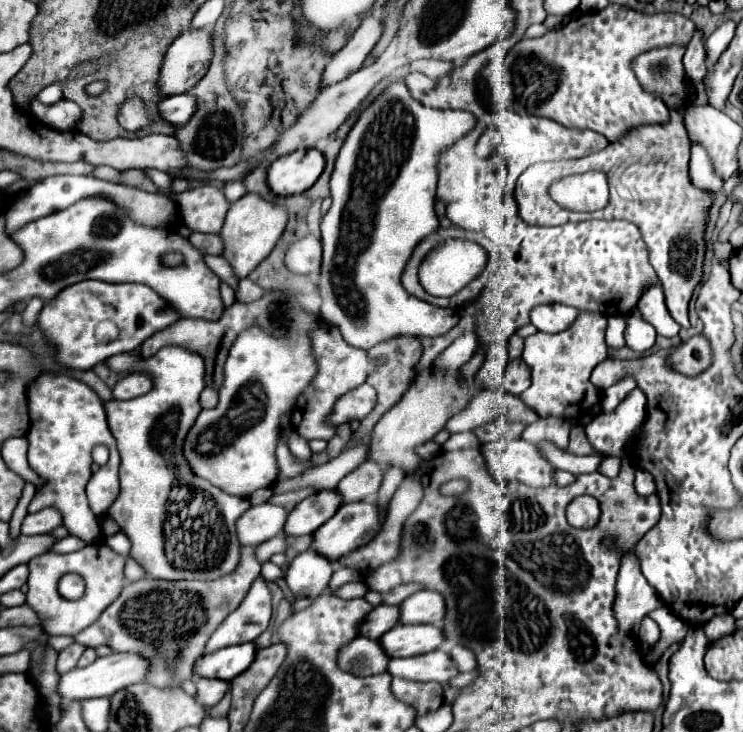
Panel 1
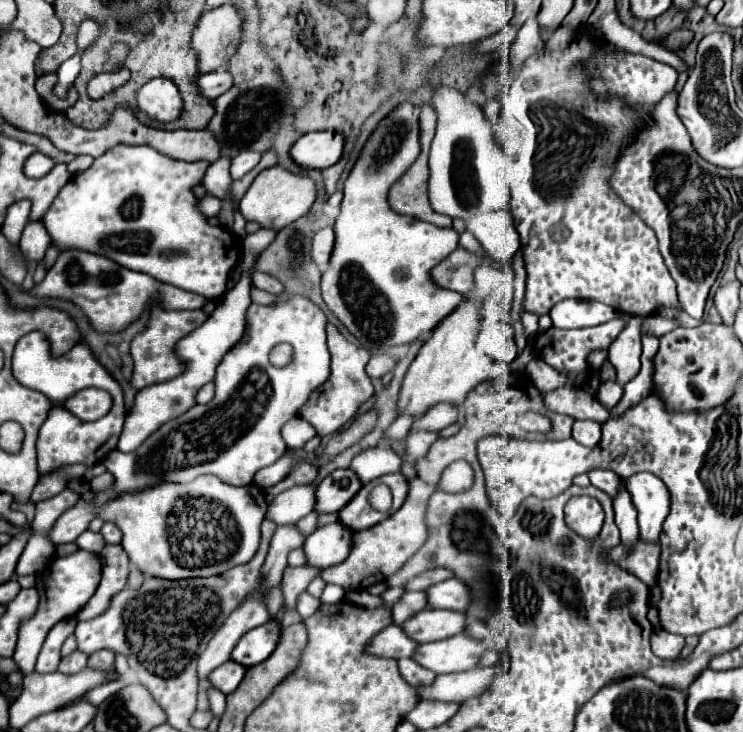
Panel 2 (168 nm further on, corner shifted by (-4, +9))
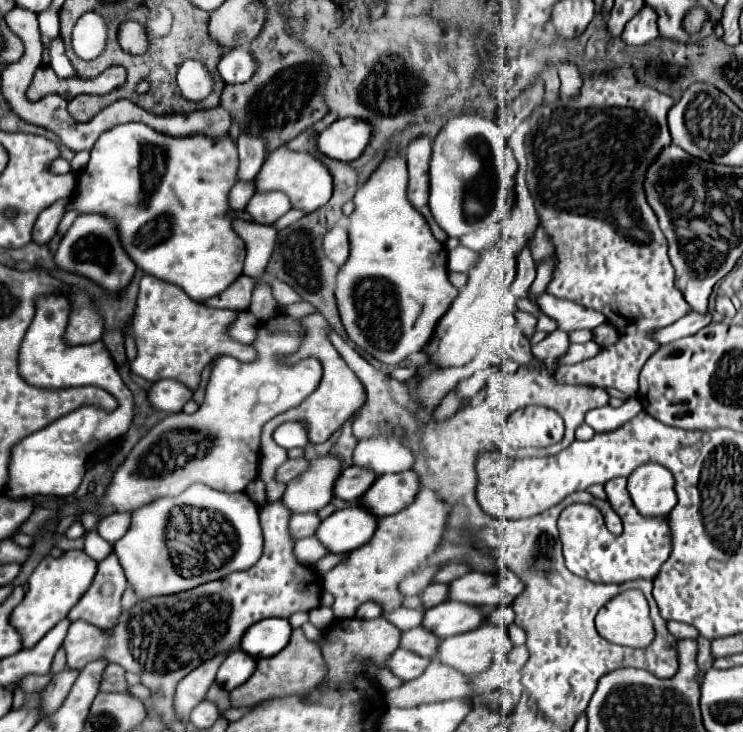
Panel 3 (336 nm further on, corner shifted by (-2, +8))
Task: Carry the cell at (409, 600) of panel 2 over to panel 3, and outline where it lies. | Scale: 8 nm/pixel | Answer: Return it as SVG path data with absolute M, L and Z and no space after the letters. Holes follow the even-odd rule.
M431 584L421 594L421 600L423 600L425 610L431 608L431 606L437 606L441 602L445 602L447 598L449 598L449 586L447 584Z

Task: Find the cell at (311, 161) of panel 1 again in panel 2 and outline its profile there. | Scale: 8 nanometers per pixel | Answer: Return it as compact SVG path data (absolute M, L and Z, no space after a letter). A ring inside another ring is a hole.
M313 131L301 135L289 155L305 169L327 169L339 161L343 151L343 137L333 131Z

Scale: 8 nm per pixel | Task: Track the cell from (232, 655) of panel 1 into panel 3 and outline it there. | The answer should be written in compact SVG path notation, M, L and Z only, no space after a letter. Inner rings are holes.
M265 618L245 632L241 650L255 658L273 656L287 646L291 632L293 628L287 618Z

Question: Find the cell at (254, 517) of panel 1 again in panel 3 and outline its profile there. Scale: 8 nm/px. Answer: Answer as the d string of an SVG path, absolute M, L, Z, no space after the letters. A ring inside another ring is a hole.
M337 454L315 456L305 474L287 484L283 502L293 514L315 512L333 500L333 488L341 474L343 460Z

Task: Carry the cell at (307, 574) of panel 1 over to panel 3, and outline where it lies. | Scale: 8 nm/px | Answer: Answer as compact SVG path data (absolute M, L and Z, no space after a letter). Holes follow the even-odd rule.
M351 504L325 518L317 528L317 538L329 552L353 552L373 536L377 520L363 504Z

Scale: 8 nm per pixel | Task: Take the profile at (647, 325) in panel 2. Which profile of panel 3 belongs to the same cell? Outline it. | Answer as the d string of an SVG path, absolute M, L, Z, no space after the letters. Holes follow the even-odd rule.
M689 312L687 316L683 316L683 318L677 320L675 324L671 324L669 328L661 328L659 332L653 332L653 338L655 338L659 344L669 344L669 342L675 342L675 340L679 340L679 338L685 338L685 336L691 336L691 334L699 332L699 330L705 328L711 320L713 320L711 312L705 312L705 314Z

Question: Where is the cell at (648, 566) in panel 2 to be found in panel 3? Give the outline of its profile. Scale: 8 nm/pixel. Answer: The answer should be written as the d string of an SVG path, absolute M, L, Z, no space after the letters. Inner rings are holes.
M571 504L559 516L559 536L563 542L563 558L567 568L591 582L627 582L637 580L635 576L653 576L659 572L661 564L669 558L671 536L669 536L669 516L641 516L637 508L631 508L629 520L625 520L625 530L621 536L611 534L605 528L601 512L593 504Z

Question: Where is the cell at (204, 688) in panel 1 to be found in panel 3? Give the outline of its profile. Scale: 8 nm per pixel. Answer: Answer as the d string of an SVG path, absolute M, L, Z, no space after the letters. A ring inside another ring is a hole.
M235 650L219 666L217 684L223 690L229 690L231 692L233 688L237 688L245 680L249 680L249 676L255 672L255 666L257 666L257 660L253 656L249 656L243 650Z

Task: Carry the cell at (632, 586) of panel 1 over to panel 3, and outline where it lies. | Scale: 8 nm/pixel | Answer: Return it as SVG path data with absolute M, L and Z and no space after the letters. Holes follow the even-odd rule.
M641 464L627 478L627 490L643 516L669 514L677 504L673 474L661 464Z

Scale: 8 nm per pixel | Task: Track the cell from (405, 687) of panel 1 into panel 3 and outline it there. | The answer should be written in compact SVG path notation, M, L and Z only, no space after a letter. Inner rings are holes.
M397 648L397 650L393 652L393 656L389 656L387 668L389 668L397 678L401 678L403 682L407 682L407 680L419 678L419 676L425 672L427 664L429 664L429 658L417 656L415 652L407 652L405 648Z

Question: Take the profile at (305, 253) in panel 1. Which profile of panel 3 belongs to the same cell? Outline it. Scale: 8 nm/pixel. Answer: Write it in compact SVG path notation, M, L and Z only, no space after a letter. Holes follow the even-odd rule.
M337 226L333 230L329 230L323 238L323 248L325 248L325 256L331 258L337 264L345 264L345 260L349 258L349 240L347 240L347 230Z

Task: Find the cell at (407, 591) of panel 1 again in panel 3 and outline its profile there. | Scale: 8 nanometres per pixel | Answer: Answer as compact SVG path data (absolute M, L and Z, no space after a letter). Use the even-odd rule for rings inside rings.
M447 564L447 566L443 566L443 568L437 572L437 576L435 576L433 582L445 582L445 584L449 584L449 582L461 578L461 574L467 574L469 570L471 570L471 568L469 568L467 564Z

